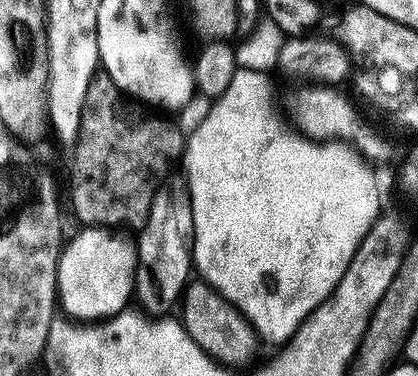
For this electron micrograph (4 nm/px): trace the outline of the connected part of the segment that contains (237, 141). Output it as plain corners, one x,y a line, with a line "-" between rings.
241,67
235,70
234,78
228,83
227,90
210,103
213,105
210,106
209,113
198,122
197,129
188,133
183,169
185,168
185,176
189,179
187,203
193,212
193,263
200,279
219,294
223,294
223,298
230,300
248,318
264,343
266,340
269,344
281,346
294,336
301,323
333,293
335,286
339,286
339,278
343,278
351,262
349,252
359,250
363,238
381,215
383,205
381,192
377,189
377,176
368,168
370,165
354,147
342,142
306,140
304,136
287,127
286,121
279,115
278,105
277,108
273,105
273,84
269,79
271,76
268,72

